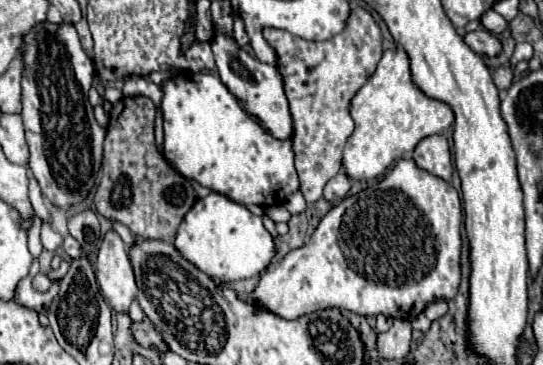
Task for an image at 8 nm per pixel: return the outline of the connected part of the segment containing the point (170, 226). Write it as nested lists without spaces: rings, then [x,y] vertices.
[[[123,97],[109,113],[103,177],[95,193],[95,209],[107,219],[127,225],[137,237],[171,241],[185,213],[195,205],[193,185],[179,175],[155,145],[155,103],[149,97]]]

